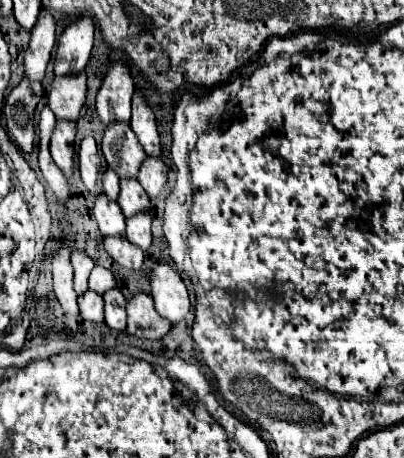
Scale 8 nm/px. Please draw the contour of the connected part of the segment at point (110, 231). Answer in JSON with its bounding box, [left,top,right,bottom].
[93,193,125,237]

